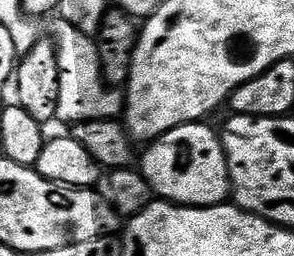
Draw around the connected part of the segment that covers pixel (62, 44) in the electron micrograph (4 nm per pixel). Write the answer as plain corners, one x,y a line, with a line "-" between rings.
60,22
57,25
54,43
60,77
56,120
71,126
87,120
117,119
124,111
124,97
115,87
104,83
104,76
100,72
100,55
96,49
97,41
89,33
79,32
73,24

